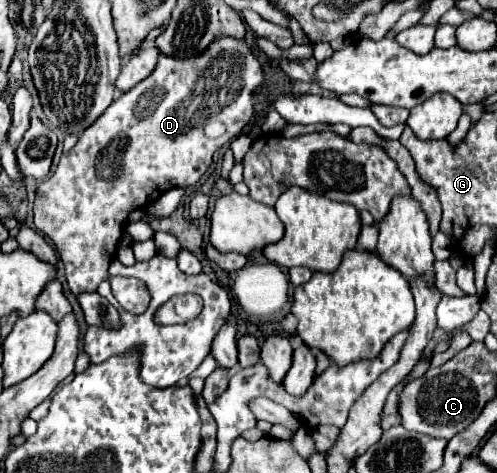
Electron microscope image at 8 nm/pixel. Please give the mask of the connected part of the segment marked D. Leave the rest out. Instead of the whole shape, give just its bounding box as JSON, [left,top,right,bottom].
[33,36,263,296]

